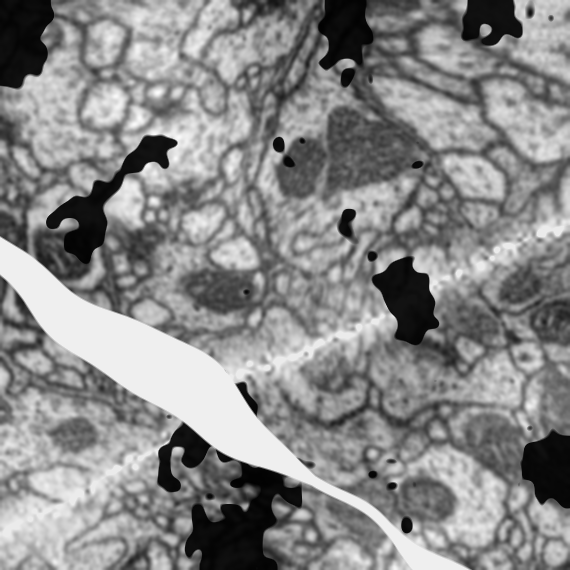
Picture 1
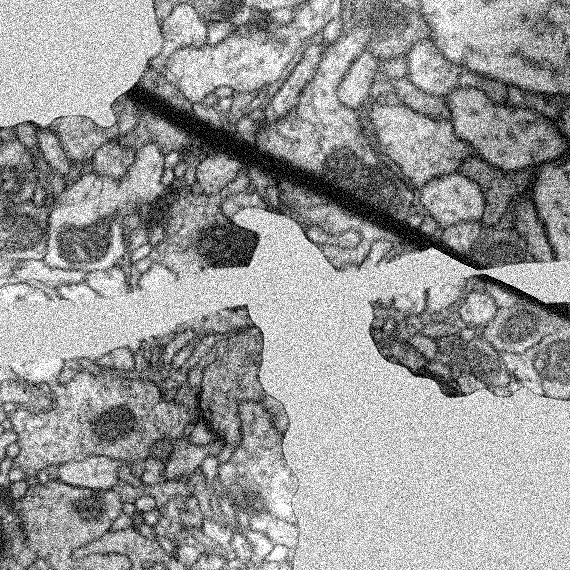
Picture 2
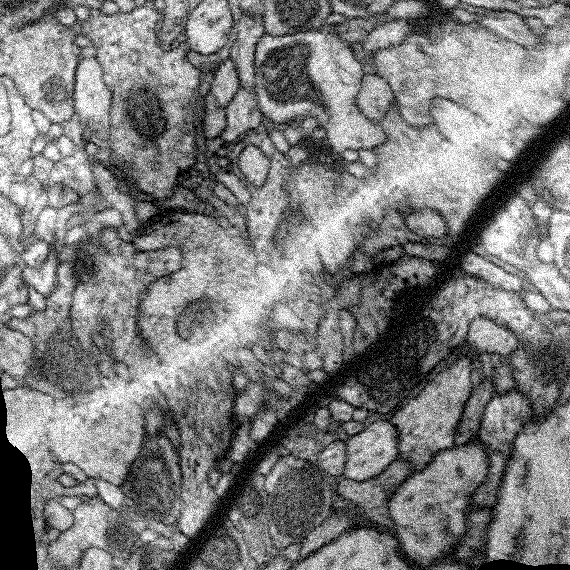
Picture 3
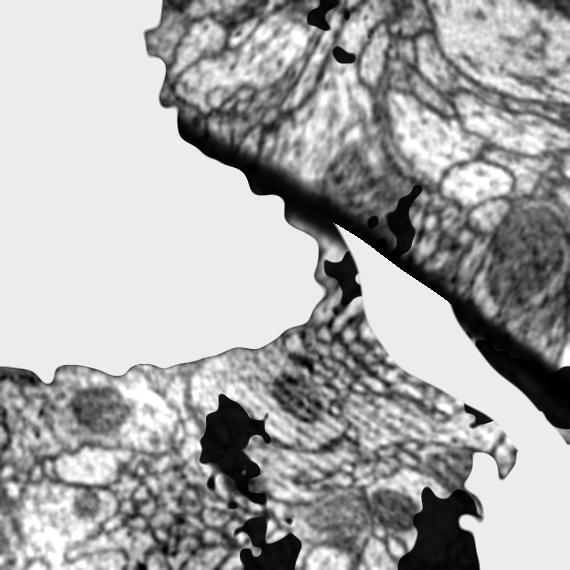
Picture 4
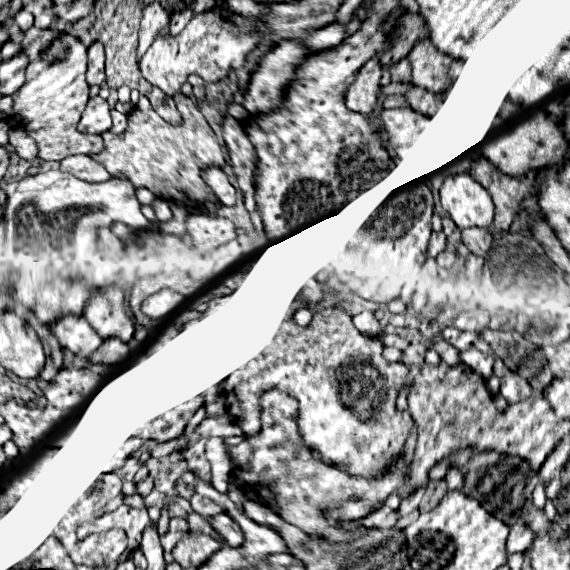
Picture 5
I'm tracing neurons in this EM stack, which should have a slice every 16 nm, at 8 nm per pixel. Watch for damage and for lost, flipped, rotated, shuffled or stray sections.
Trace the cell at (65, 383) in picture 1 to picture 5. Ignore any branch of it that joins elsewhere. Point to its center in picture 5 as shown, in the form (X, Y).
(113, 353)

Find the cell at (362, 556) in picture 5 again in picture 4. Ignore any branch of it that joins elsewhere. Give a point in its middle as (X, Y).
(344, 517)

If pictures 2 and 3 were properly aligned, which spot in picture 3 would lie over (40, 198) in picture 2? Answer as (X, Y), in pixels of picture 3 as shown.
(337, 19)

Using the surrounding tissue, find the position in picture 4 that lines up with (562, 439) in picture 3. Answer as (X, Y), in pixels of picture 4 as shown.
(447, 11)

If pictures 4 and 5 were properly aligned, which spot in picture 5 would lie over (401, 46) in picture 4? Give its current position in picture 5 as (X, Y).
(394, 70)

